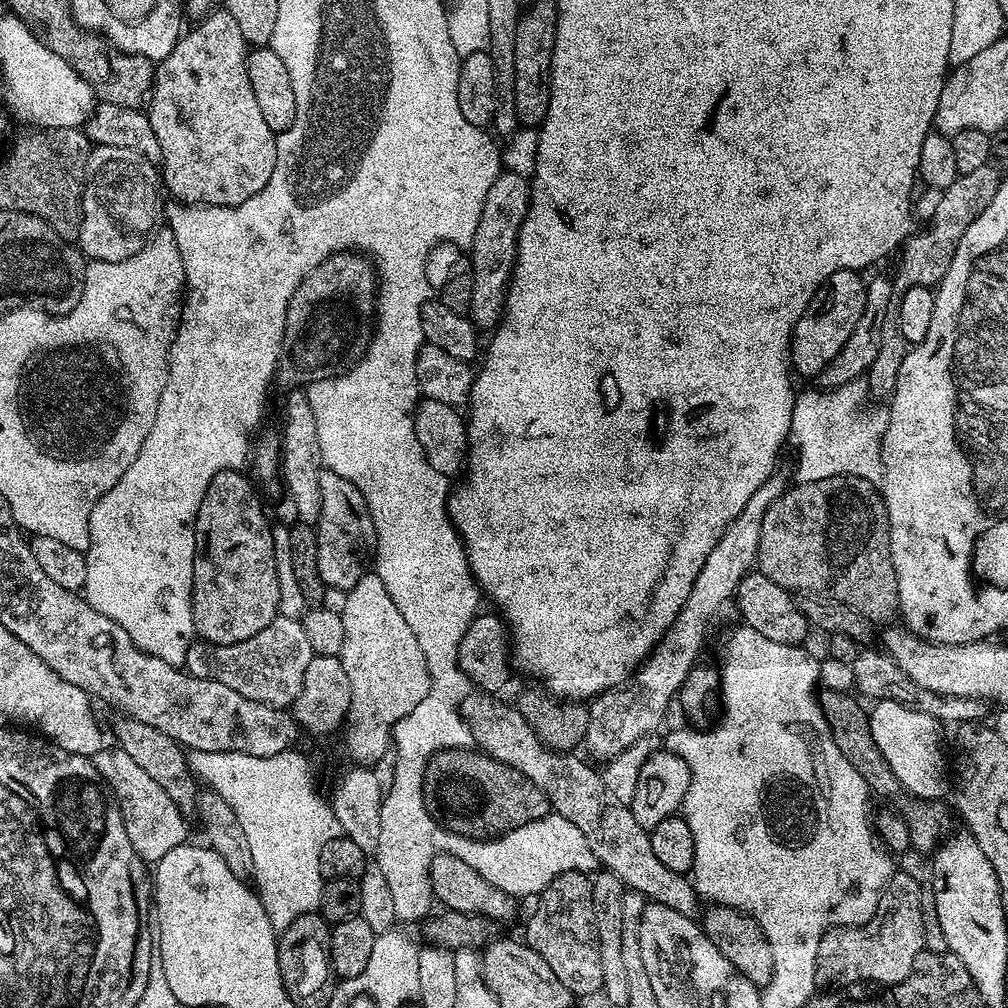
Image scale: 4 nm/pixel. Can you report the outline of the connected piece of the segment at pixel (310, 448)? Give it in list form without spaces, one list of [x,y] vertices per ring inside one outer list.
[[[292,390],[284,400],[284,429],[278,432],[280,438],[280,476],[292,504],[296,507],[295,519],[302,524],[316,525],[322,510],[322,490],[318,486],[318,474],[321,470],[320,447],[318,446],[318,422],[314,419],[314,406],[310,406],[307,391]]]

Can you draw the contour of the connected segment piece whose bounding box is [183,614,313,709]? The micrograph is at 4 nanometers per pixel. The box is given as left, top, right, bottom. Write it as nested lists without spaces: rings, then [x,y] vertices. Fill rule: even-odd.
[[[278,614],[266,630],[258,630],[258,634],[254,634],[254,638],[246,638],[246,642],[193,642],[183,667],[194,678],[217,680],[222,682],[222,686],[230,686],[230,690],[238,690],[242,698],[262,702],[271,708],[287,709],[296,703],[302,690],[302,678],[306,678],[306,666],[310,666],[312,658],[312,648],[303,623]]]

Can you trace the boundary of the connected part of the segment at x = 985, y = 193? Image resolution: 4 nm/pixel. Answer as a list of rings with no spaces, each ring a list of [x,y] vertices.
[[[991,163],[978,167],[978,170],[971,171],[970,174],[960,174],[955,182],[942,191],[942,202],[938,202],[938,210],[934,210],[932,219],[927,221],[925,232],[909,235],[902,245],[900,256],[900,269],[894,275],[894,284],[897,289],[913,288],[914,286],[926,286],[935,289],[939,285],[940,279],[950,270],[950,262],[956,253],[958,242],[962,234],[990,206],[994,194],[1000,188],[1002,179],[992,169]]]

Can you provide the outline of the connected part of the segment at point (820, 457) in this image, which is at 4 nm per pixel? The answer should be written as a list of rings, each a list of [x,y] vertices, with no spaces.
[[[863,379],[846,382],[837,388],[804,392],[792,405],[790,448],[796,451],[797,485],[818,482],[835,476],[857,476],[876,482],[884,475],[880,441],[886,427],[883,415],[871,416],[864,409],[870,388]]]

